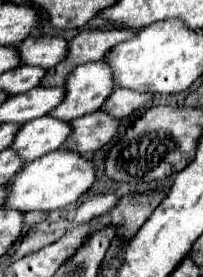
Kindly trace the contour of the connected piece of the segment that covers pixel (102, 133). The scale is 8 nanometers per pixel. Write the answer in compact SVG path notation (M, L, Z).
M101 110L83 118L75 118L75 122L71 122L73 134L61 148L89 158L95 150L105 146L117 134L117 128L119 122Z

